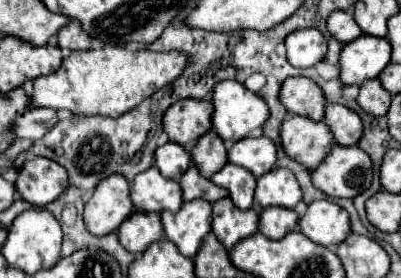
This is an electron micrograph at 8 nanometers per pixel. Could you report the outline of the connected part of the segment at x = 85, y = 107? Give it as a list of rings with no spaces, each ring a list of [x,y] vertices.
[[[105,44],[99,50],[75,52],[63,58],[59,70],[33,80],[29,106],[69,110],[79,118],[119,118],[121,114],[139,106],[139,102],[143,102],[163,84],[173,82],[173,78],[179,78],[179,72],[183,72],[183,62],[187,62],[183,54],[151,54],[151,50],[129,52],[111,44]]]

